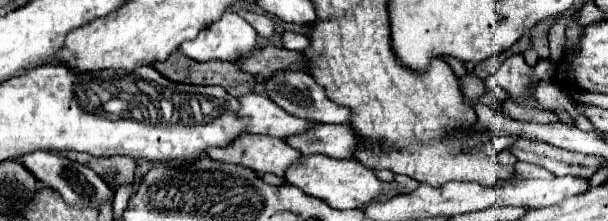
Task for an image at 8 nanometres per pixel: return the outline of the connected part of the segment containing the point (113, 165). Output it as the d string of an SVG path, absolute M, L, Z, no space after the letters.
M66 151L62 155L68 155L68 159L76 159L78 163L92 167L92 171L96 171L106 183L112 183L112 187L136 181L138 165L134 159L124 159L120 155L112 159L92 159L92 155L76 155L74 151Z

